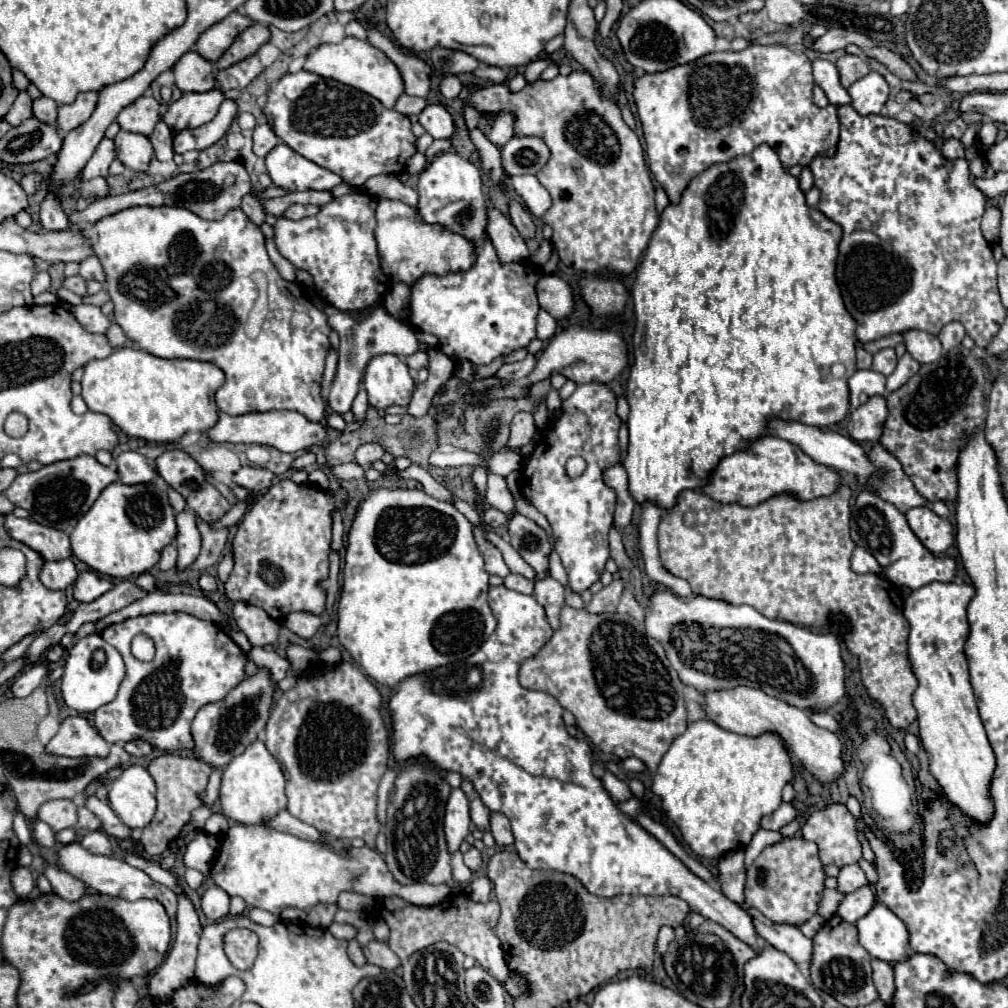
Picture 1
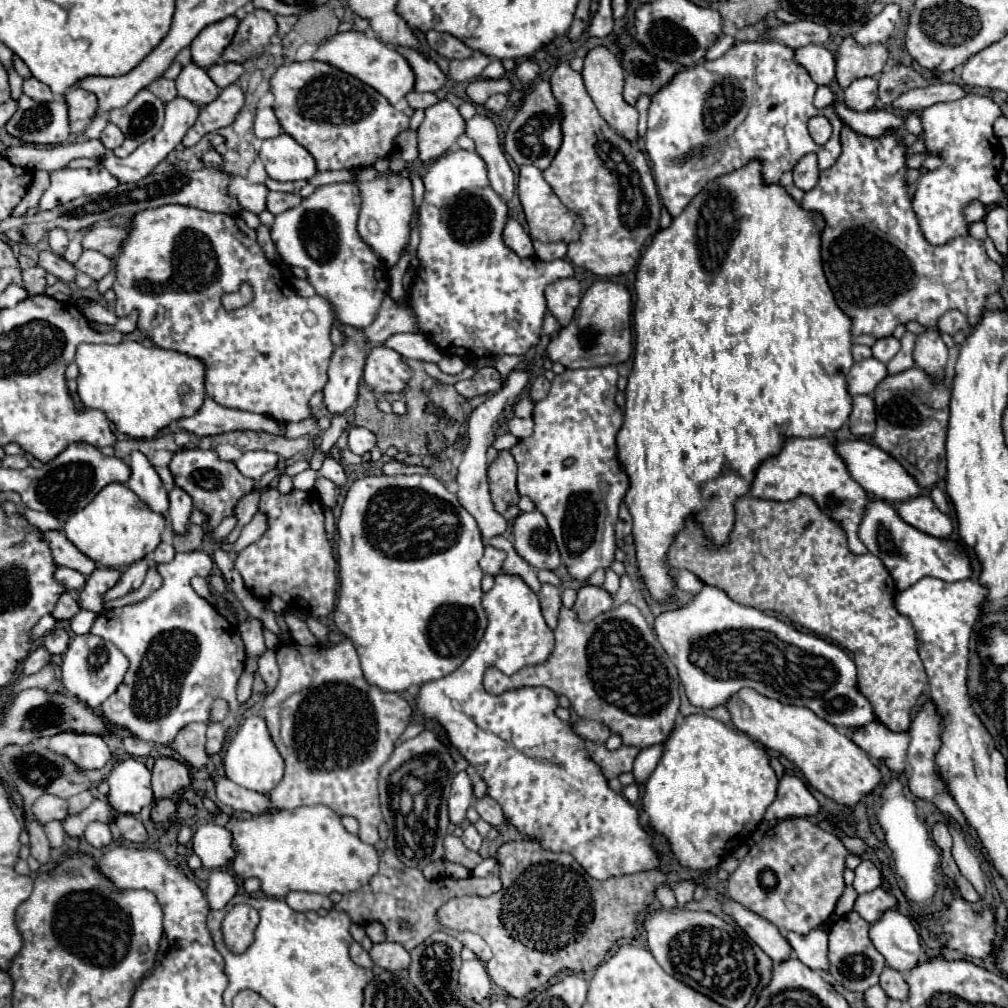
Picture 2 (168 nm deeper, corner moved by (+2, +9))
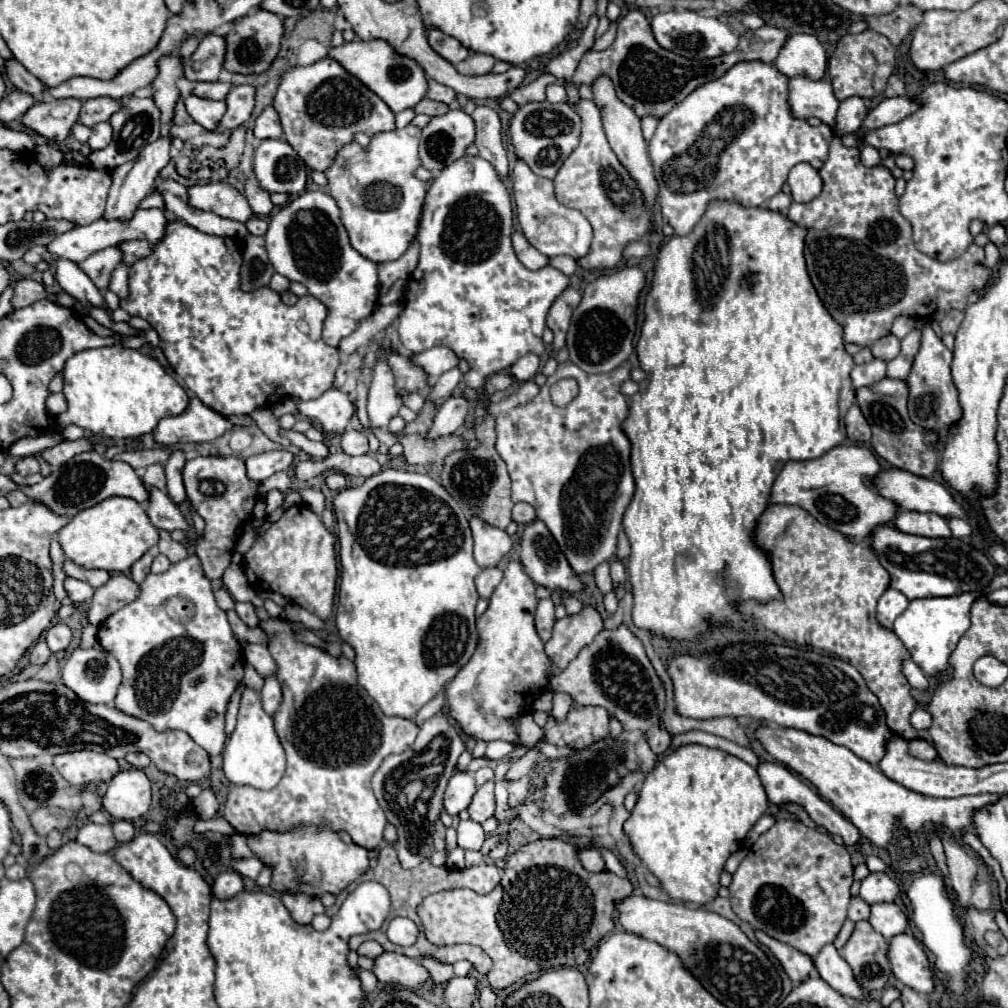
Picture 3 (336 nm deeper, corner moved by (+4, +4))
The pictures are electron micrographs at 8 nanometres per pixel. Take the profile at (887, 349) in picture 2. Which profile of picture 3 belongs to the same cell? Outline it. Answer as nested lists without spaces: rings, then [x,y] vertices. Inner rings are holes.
[[[889,333],[881,339],[877,339],[877,343],[873,343],[871,351],[873,351],[873,357],[883,359],[883,361],[891,361],[899,355],[899,347],[901,347],[901,341],[893,333]]]

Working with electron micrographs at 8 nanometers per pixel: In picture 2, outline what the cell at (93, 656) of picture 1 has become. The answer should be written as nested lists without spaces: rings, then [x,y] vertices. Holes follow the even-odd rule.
[[[83,634],[75,636],[63,654],[63,686],[67,692],[71,692],[75,698],[85,702],[91,708],[99,708],[123,682],[123,676],[129,668],[129,660],[125,654],[111,642],[95,636],[95,634]]]

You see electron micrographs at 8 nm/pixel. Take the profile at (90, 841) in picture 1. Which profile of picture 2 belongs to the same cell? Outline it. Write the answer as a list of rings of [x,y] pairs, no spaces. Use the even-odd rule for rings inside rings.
[[[91,822],[87,828],[85,828],[85,840],[95,846],[95,848],[107,848],[113,844],[113,838],[111,838],[111,830],[107,824],[101,824],[101,822]]]

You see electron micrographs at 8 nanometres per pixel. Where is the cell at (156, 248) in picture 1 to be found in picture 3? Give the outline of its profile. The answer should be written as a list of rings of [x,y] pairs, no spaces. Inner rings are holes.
[[[173,221],[153,253],[131,265],[131,295],[121,301],[121,307],[129,311],[129,315],[139,315],[151,323],[161,337],[159,347],[175,373],[207,407],[221,415],[249,415],[259,407],[275,405],[285,399],[285,395],[305,401],[317,399],[333,385],[335,369],[339,367],[339,349],[329,347],[321,339],[323,321],[327,317],[325,305],[305,295],[299,297],[299,305],[289,307],[283,305],[279,293],[269,287],[243,293],[239,289],[241,261],[241,241],[207,235],[181,221]],[[299,323],[307,327],[301,329]]]

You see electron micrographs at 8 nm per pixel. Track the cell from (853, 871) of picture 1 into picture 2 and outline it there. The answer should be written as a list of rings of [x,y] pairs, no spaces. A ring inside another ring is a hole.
[[[861,860],[861,864],[855,868],[855,880],[853,880],[853,888],[863,894],[863,892],[871,892],[873,888],[881,886],[881,872],[875,868],[873,862],[869,860]]]

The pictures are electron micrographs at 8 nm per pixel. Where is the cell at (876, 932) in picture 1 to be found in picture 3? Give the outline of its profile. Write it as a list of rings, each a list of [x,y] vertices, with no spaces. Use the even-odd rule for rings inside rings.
[[[895,935],[889,941],[889,961],[893,975],[905,985],[915,989],[917,993],[929,995],[935,987],[933,971],[929,965],[929,959],[923,951],[923,945],[919,945],[911,935]]]

